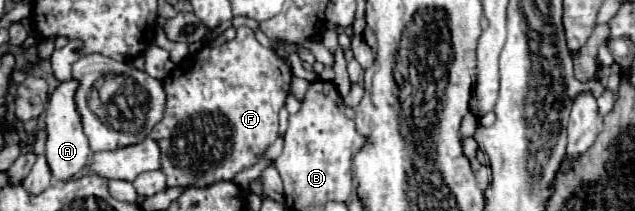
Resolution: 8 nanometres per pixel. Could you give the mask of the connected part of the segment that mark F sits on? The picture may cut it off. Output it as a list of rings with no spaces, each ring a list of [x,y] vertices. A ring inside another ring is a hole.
[[[241,26],[237,28],[237,36],[235,40],[231,42],[221,42],[213,48],[203,48],[199,50],[197,54],[191,54],[187,56],[183,62],[179,62],[175,66],[175,70],[163,80],[165,84],[165,94],[167,94],[167,102],[165,102],[165,116],[161,118],[161,122],[153,128],[153,132],[149,134],[153,140],[157,140],[159,148],[161,148],[161,172],[165,172],[167,176],[167,188],[209,188],[211,184],[215,182],[221,182],[221,180],[233,180],[233,176],[245,168],[251,168],[255,162],[261,160],[261,156],[265,154],[265,150],[275,142],[277,134],[279,134],[279,110],[285,106],[285,100],[287,100],[287,94],[289,94],[289,88],[291,88],[291,66],[287,64],[287,60],[283,60],[275,50],[271,48],[265,48],[261,46],[257,40],[255,40],[255,34],[251,28],[247,26]]]

